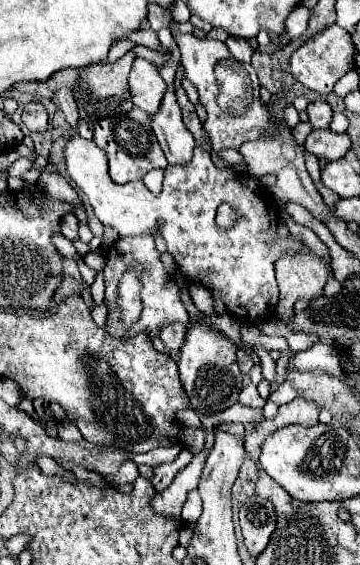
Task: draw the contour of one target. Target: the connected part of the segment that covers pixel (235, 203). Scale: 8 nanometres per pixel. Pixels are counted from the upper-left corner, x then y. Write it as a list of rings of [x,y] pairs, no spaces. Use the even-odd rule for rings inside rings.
[[[74,135],[66,143],[64,159],[66,159],[66,169],[68,169],[70,179],[88,197],[96,217],[102,223],[106,223],[106,225],[110,223],[112,227],[118,229],[120,235],[142,235],[142,233],[154,235],[156,225],[160,225],[160,235],[164,237],[164,241],[168,245],[168,253],[174,257],[178,267],[192,281],[196,281],[204,287],[218,289],[226,309],[232,315],[240,317],[244,323],[256,323],[260,319],[266,319],[264,315],[276,307],[276,303],[278,303],[278,281],[274,277],[274,261],[286,251],[300,251],[300,249],[306,249],[306,247],[298,239],[294,239],[292,235],[286,237],[286,239],[276,235],[276,203],[274,203],[274,197],[268,193],[266,187],[262,187],[260,183],[252,181],[246,175],[238,175],[238,173],[226,171],[226,169],[216,169],[212,159],[210,159],[210,153],[204,151],[202,147],[198,147],[198,145],[194,149],[194,155],[192,155],[190,163],[166,167],[164,187],[162,187],[158,197],[152,197],[152,193],[144,187],[142,181],[132,181],[128,185],[112,183],[110,175],[108,175],[106,153],[100,151],[100,147],[96,147],[94,141],[82,139],[80,135]],[[224,201],[230,203],[240,213],[240,219],[228,231],[220,231],[216,227],[216,221],[214,221],[216,209]]]

